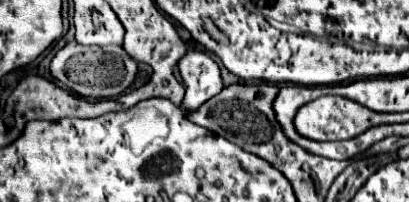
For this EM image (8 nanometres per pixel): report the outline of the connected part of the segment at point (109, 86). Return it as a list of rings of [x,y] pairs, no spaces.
[[[76,42],[66,44],[58,54],[52,58],[50,64],[50,74],[58,82],[64,84],[66,90],[70,90],[76,96],[82,96],[86,100],[106,100],[106,98],[116,98],[122,92],[130,88],[136,76],[136,62],[128,58],[122,46],[108,46],[108,48],[90,48],[90,46],[80,46]]]

